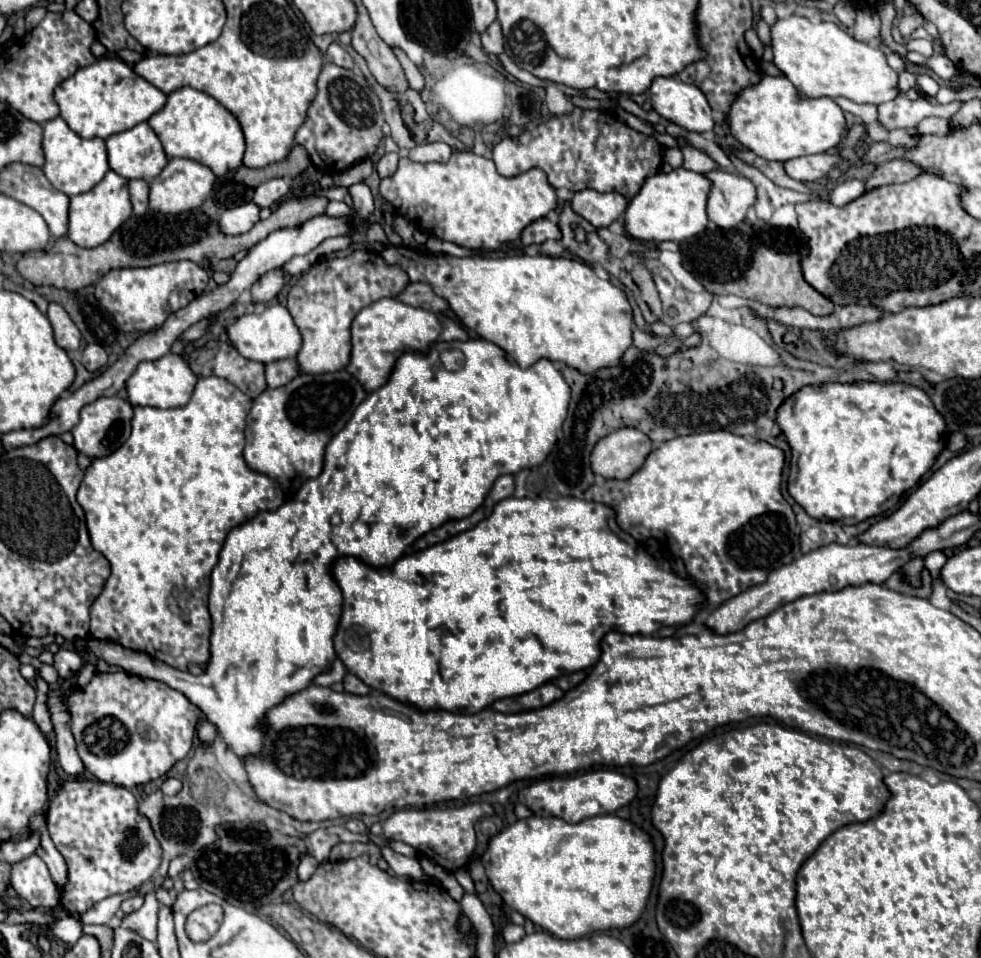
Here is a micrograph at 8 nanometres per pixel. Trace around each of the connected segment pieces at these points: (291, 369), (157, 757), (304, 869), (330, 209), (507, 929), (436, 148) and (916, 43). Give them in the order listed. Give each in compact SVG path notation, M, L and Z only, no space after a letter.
M290 358L266 364L266 380L268 380L270 388L280 388L282 384L288 384L298 374L300 374L298 362L290 360Z
M126 672L96 674L90 684L70 694L72 732L86 770L102 782L132 788L164 776L194 742L198 708L166 684Z
M302 854L300 856L300 872L298 872L300 880L308 880L316 868L318 868L318 862L312 854Z
M329 201L325 214L330 217L351 216L354 210L343 201Z
M506 924L506 926L504 926L504 930L502 930L502 934L504 934L504 940L506 940L506 942L518 942L526 932L524 932L524 928L522 928L522 926Z
M442 142L422 144L410 150L410 160L414 162L448 162L452 154L452 148Z
M910 40L908 44L906 44L906 48L908 50L916 50L916 52L920 52L920 54L924 54L924 56L932 56L932 44L928 42L928 40Z

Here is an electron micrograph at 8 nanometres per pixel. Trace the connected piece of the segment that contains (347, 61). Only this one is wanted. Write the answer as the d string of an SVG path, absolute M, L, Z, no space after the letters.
M334 42L334 44L328 46L328 50L326 50L326 60L332 62L332 64L336 64L336 66L342 66L342 68L354 68L352 56L350 56L338 42Z

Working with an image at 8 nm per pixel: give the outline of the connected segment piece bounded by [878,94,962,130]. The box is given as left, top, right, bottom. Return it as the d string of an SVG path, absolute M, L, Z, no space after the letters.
M904 94L898 96L898 100L890 100L886 104L878 106L878 120L884 128L896 130L896 128L916 128L920 120L928 116L940 116L950 120L958 110L962 102L952 104L930 104L926 98L918 98L916 102L910 102Z

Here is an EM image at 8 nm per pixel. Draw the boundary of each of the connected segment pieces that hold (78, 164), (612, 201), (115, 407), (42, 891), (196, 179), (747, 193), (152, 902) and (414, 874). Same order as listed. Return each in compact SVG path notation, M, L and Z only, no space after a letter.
M60 116L44 124L42 148L46 154L46 164L42 168L46 178L56 190L68 196L88 192L104 178L104 174L110 168L108 158L106 158L106 142L102 138L80 138L74 130L70 130L70 126Z
M580 190L572 198L572 208L580 216L586 216L596 228L610 226L628 208L628 200L618 192L600 194L596 190Z
M120 396L98 398L92 404L86 404L80 410L80 422L72 428L74 448L88 458L102 458L118 450L130 436L130 420L132 420L132 404Z
M30 854L20 862L12 864L12 888L32 908L54 908L58 904L58 890L50 878L46 864Z
M172 158L168 166L150 182L150 208L162 214L180 214L200 208L214 186L214 172L190 158Z
M712 170L706 176L712 180L712 190L708 196L708 218L718 228L736 228L746 220L748 208L752 208L756 202L754 184L726 170Z
M150 892L150 894L148 894L148 902L144 902L144 906L142 906L138 912L126 916L126 918L122 920L122 926L128 928L128 930L138 932L138 934L140 934L142 938L146 938L146 940L156 942L158 908L160 908L160 904L158 904L154 892Z
M382 848L382 856L386 858L386 862L390 864L390 868L398 876L410 876L414 880L426 880L426 874L422 872L422 868L420 868L420 864L418 864L416 858L408 858L404 854L398 854L392 848Z

